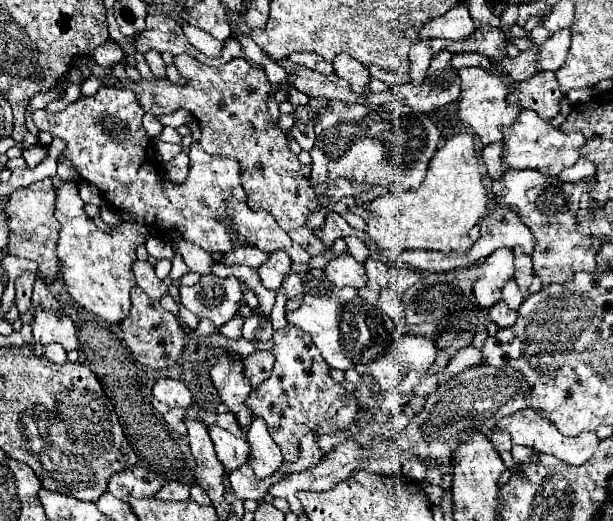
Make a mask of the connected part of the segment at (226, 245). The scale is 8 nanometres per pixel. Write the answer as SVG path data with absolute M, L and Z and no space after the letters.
M103 85L95 95L91 97L81 97L75 103L71 103L67 109L59 111L59 113L49 113L45 109L35 109L33 111L33 123L37 125L39 131L47 131L57 139L63 139L67 149L65 155L71 159L71 163L77 167L79 175L89 181L91 185L97 185L99 191L103 191L107 203L111 203L113 207L119 209L121 219L125 221L121 227L111 229L111 233L107 233L107 239L87 239L87 241L63 241L65 237L59 239L57 245L57 255L59 255L59 263L61 263L61 277L63 283L69 291L69 295L87 311L95 313L97 317L109 321L109 323L121 323L131 309L129 303L129 291L135 285L135 277L131 271L131 265L135 261L135 247L143 241L147 241L147 237L153 233L153 229L171 229L177 227L183 235L185 241L195 243L199 247L203 247L207 253L227 253L233 249L233 243L229 239L227 233L227 225L219 223L219 217L231 217L235 221L235 229L241 233L241 237L245 237L247 245L255 245L265 253L283 249L289 259L293 263L307 263L309 261L309 253L299 247L295 241L289 239L289 235L277 225L277 221L267 213L267 211L251 211L247 207L247 195L245 189L241 185L241 167L235 159L223 159L217 155L211 155L203 151L198 143L190 146L190 174L185 183L171 183L167 179L163 179L161 169L157 167L155 155L153 161L149 161L149 137L147 131L141 125L141 117L145 115L143 107L137 101L135 91L131 89L121 89L115 85Z

